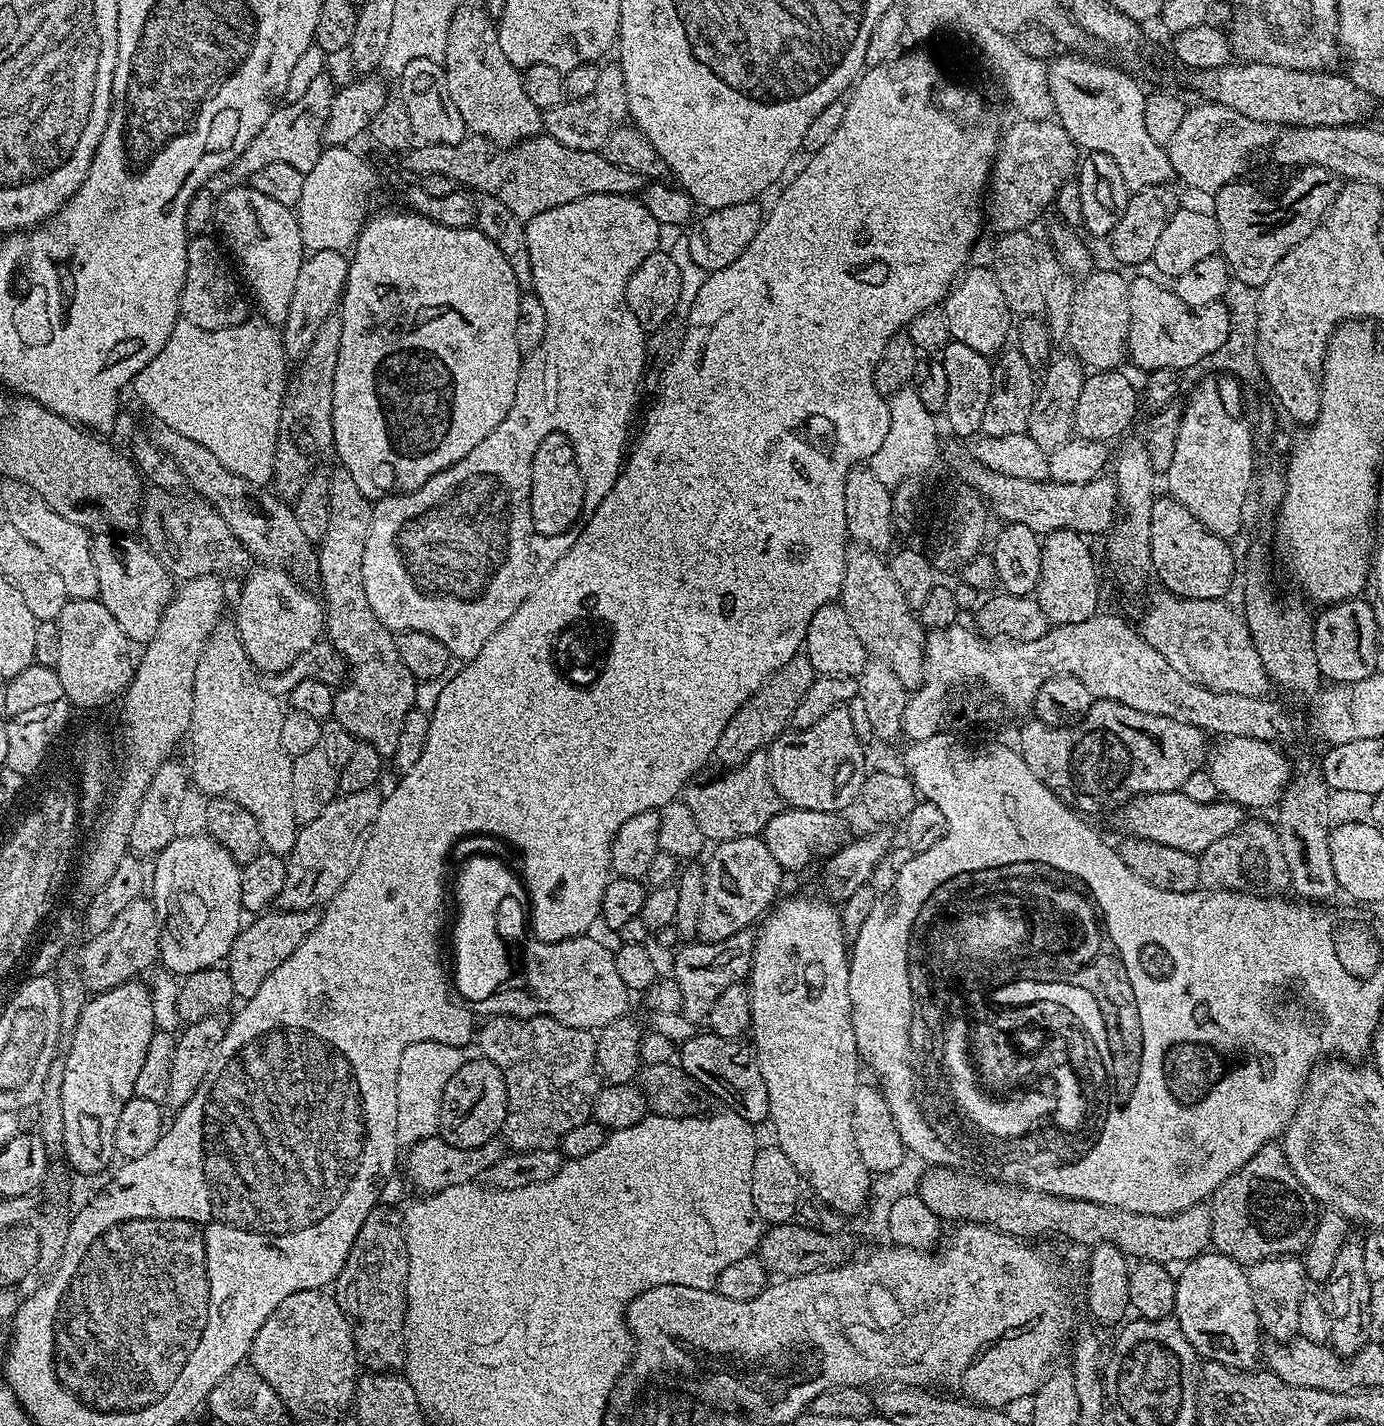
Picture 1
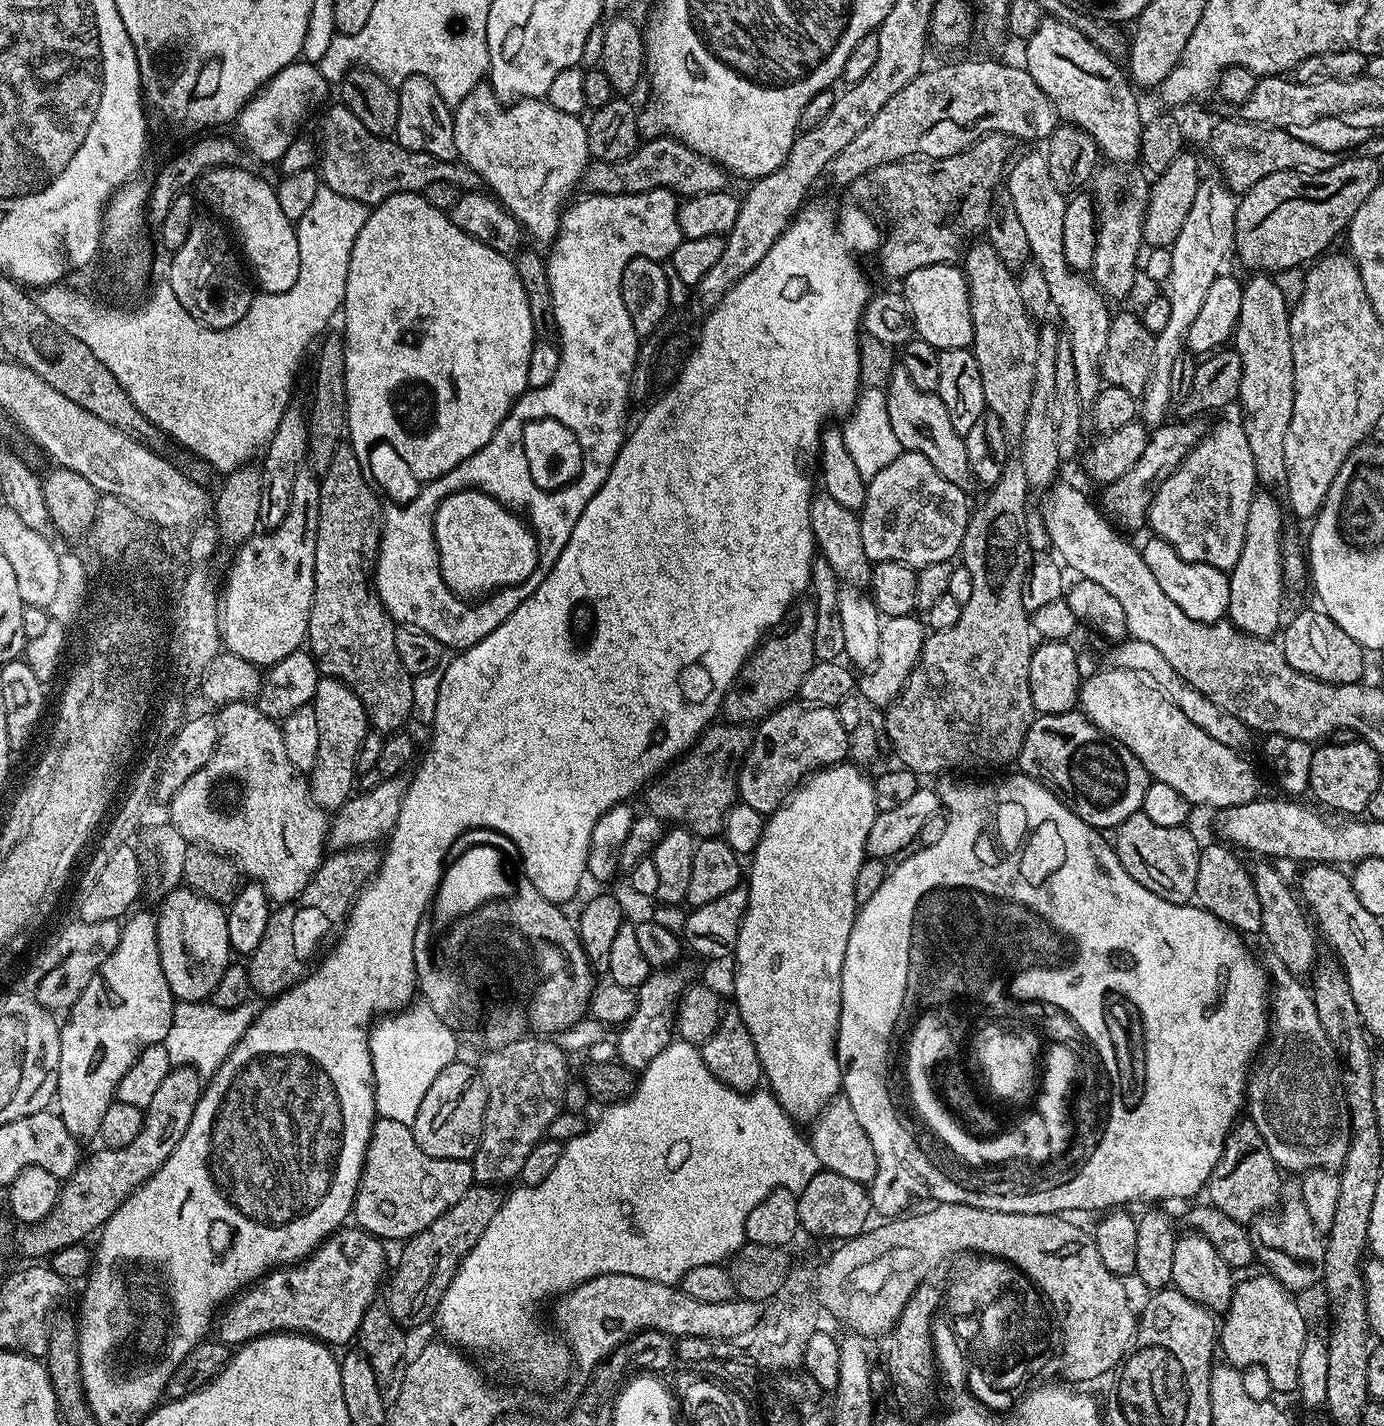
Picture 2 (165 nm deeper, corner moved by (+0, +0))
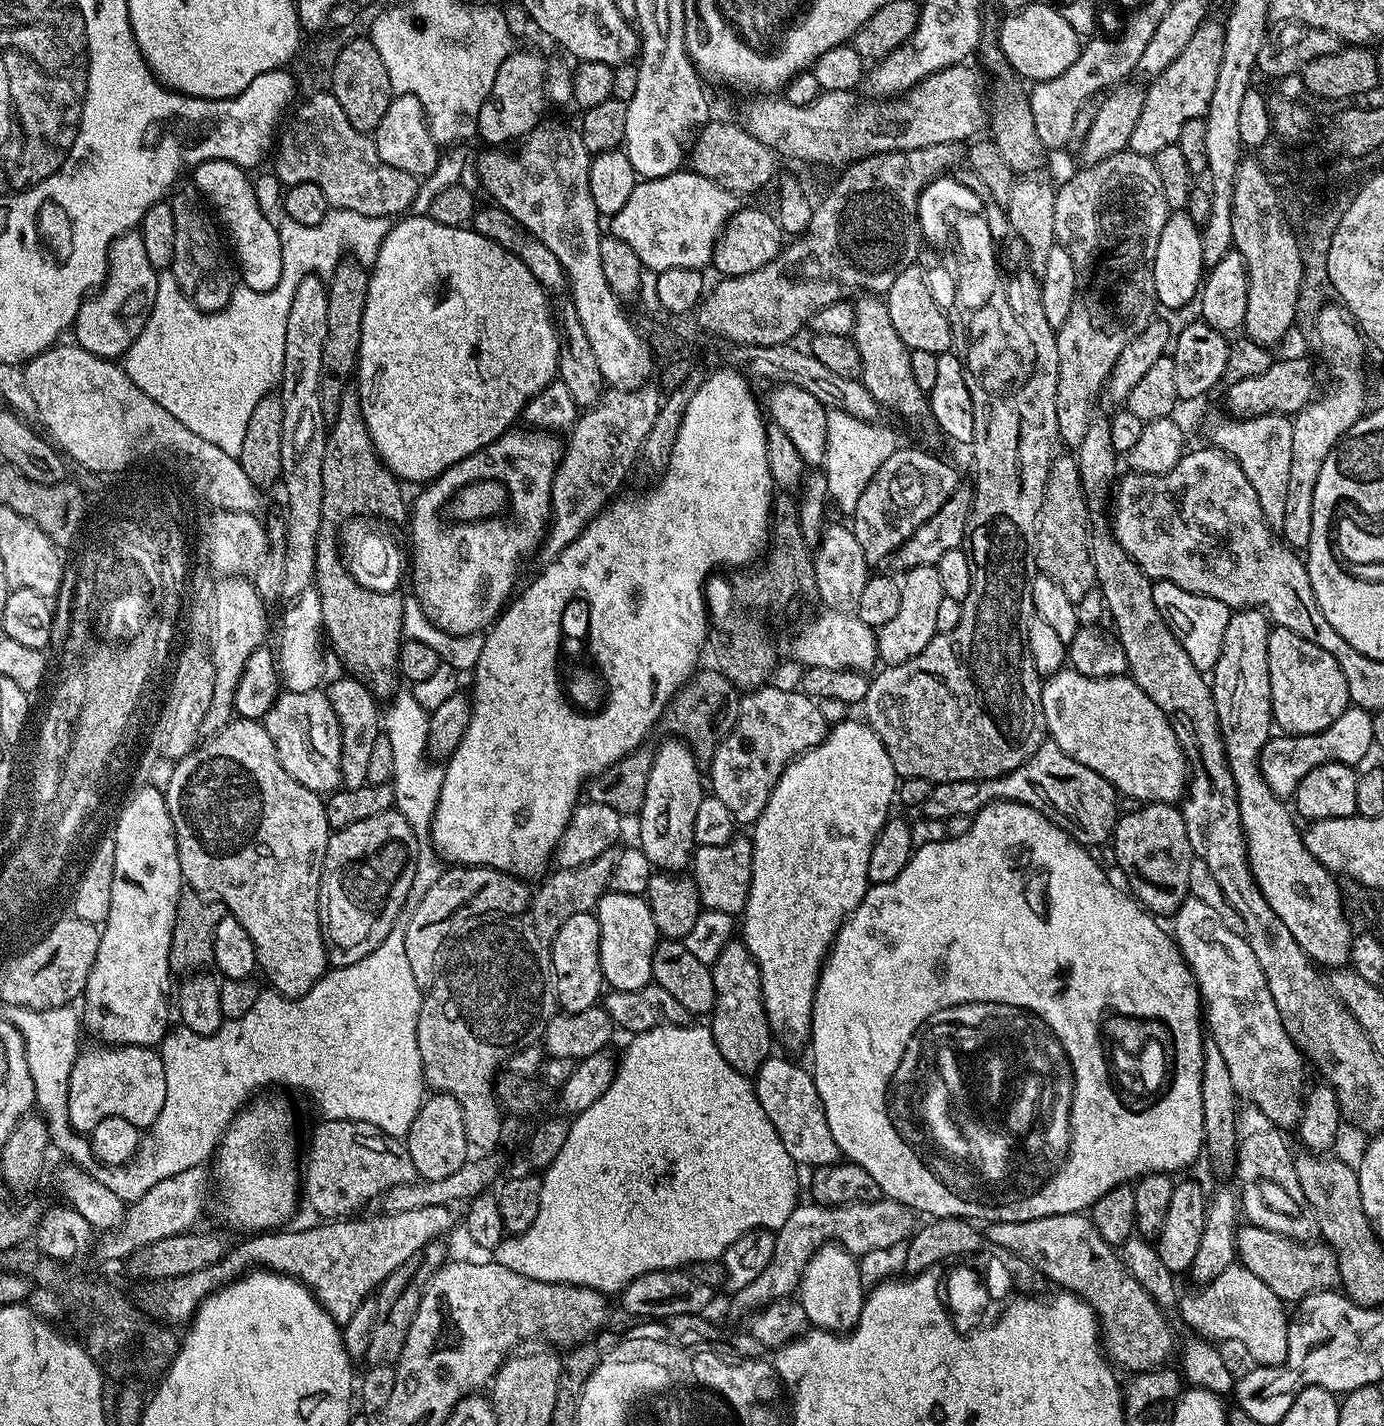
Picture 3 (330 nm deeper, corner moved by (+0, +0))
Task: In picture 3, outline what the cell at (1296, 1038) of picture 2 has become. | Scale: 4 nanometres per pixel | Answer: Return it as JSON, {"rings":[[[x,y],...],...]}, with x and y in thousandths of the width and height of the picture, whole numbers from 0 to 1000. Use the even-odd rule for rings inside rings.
{"rings":[[[880,643],[874,644],[874,647],[876,651],[873,651],[873,656],[863,658],[864,661],[860,662],[854,663],[854,661],[850,661],[850,663],[853,664],[855,674],[864,687],[864,692],[867,694],[868,710],[871,713],[871,721],[874,724],[875,731],[879,732],[880,736],[883,736],[883,742],[889,750],[889,759],[892,759],[894,766],[901,773],[908,776],[912,781],[915,781],[915,784],[918,784],[918,787],[921,787],[926,792],[936,792],[939,788],[939,782],[942,781],[941,769],[944,766],[943,741],[940,736],[936,734],[934,726],[928,721],[923,705],[921,705],[921,700],[918,697],[915,683],[912,683],[912,677],[909,677],[909,672],[906,672],[906,666],[903,666],[901,659],[886,652],[886,649]]]}

